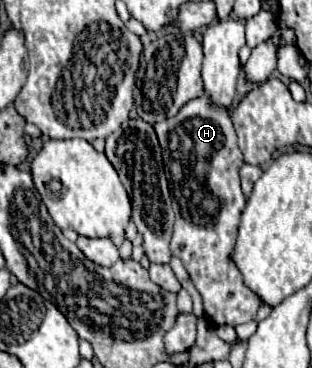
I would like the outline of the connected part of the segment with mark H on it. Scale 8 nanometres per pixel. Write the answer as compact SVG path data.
M207 98L189 100L175 118L163 120L153 124L159 144L163 148L163 164L173 196L173 210L175 210L175 230L171 238L171 254L183 260L185 270L189 272L193 286L203 296L203 310L205 316L213 320L213 324L229 324L237 326L249 320L255 320L261 300L243 284L243 276L229 258L235 248L237 226L241 212L245 208L245 196L239 186L239 168L243 166L243 154L237 146L237 136L229 114L221 108L209 104Z

